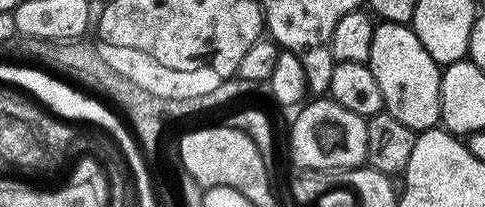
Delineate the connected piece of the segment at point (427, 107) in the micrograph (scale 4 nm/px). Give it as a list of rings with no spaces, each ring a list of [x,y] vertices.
[[[380,23],[375,30],[369,66],[373,70],[373,78],[377,78],[381,86],[383,106],[390,116],[409,126],[409,130],[416,134],[440,127],[443,119],[441,82],[444,69],[429,58],[429,50],[421,46],[421,38],[417,38],[414,27]]]

